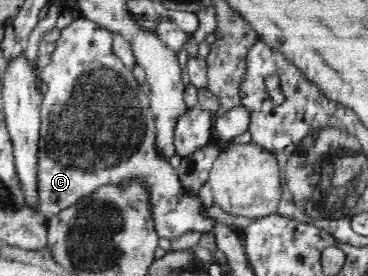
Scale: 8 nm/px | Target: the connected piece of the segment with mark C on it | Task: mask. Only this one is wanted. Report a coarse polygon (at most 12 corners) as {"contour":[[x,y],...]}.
{"contour":[[62,29],[40,106],[38,212],[150,185],[158,236],[212,231],[154,148],[114,33]]}

